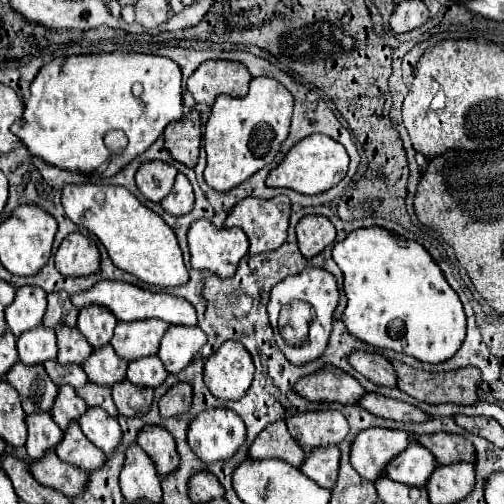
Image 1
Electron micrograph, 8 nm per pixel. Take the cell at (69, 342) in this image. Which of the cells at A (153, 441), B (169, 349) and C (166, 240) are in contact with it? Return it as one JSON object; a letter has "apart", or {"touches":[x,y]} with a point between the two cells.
{"A":"apart","B":"apart","C":"apart"}

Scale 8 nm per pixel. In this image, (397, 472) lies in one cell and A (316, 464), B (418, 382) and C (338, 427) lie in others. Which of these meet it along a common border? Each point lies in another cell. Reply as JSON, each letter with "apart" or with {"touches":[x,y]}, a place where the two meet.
{"A":"apart","B":"apart","C":"apart"}

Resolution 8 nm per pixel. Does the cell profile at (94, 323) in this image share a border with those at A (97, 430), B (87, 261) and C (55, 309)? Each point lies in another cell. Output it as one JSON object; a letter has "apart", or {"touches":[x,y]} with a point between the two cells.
{"A":"apart","B":"apart","C":{"touches":[77,316]}}

